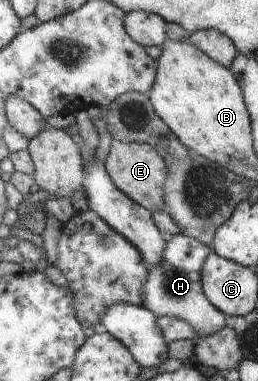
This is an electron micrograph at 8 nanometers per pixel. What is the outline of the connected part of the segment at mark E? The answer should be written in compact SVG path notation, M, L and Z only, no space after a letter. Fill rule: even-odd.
M114 140L106 166L113 183L140 206L151 210L153 214L166 209L165 180L168 180L168 168L165 158L151 144Z

